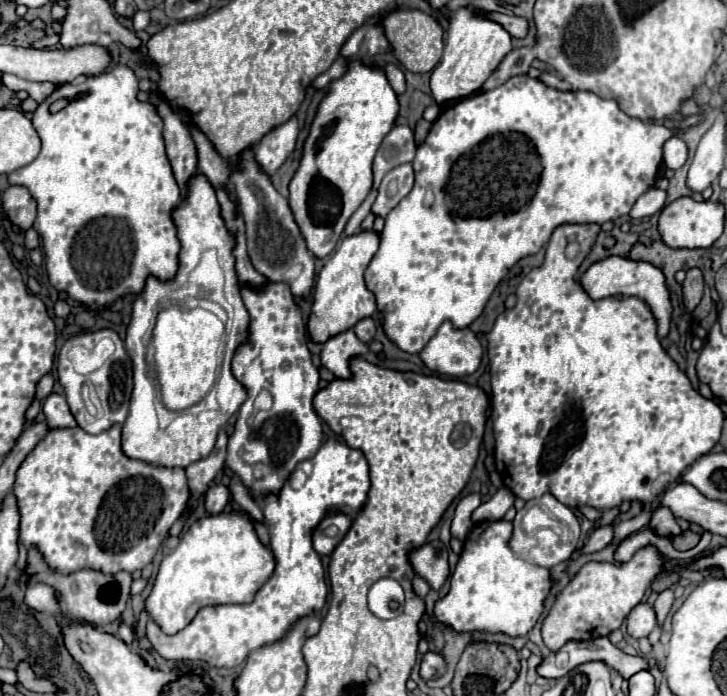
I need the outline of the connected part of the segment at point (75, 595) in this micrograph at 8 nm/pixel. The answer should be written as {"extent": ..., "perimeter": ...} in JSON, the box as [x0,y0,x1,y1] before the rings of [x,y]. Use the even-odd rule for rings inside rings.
{"extent":[26,546,132,628],"perimeter":[[[32,546],[28,550],[28,568],[26,572],[32,574],[32,580],[36,582],[44,582],[50,584],[56,592],[60,592],[62,602],[66,604],[66,612],[68,616],[76,618],[76,620],[86,620],[96,624],[98,628],[102,628],[108,622],[114,622],[120,618],[128,598],[130,598],[130,586],[132,586],[132,574],[130,572],[118,572],[118,578],[114,578],[112,574],[102,574],[90,568],[82,568],[78,572],[70,572],[70,574],[60,574],[54,568],[50,568],[42,556],[42,552]]]}

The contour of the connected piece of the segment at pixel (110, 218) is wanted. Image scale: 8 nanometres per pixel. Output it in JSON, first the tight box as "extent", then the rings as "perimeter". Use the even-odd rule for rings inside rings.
{"extent":[8,64,182,312],"perimeter":[[[122,64],[102,74],[88,76],[86,82],[78,86],[58,86],[36,108],[32,118],[42,140],[40,154],[8,176],[10,184],[26,186],[38,202],[34,230],[42,238],[50,284],[96,312],[102,312],[108,304],[126,294],[140,294],[150,276],[166,282],[178,272],[178,254],[182,246],[172,212],[178,208],[182,196],[166,156],[162,116],[152,102],[138,102],[136,94],[138,78]],[[80,92],[86,94],[84,100],[72,100],[72,104],[58,114],[50,114],[50,98],[76,98]]]}

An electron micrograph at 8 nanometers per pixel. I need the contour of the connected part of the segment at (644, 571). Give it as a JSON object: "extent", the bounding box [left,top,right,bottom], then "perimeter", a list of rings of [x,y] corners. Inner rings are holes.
{"extent":[542,546,666,652],"perimeter":[[[646,546],[640,548],[626,564],[584,564],[572,582],[558,594],[556,604],[542,622],[544,644],[556,652],[570,640],[592,640],[598,636],[608,636],[612,630],[620,628],[630,610],[644,598],[656,576],[664,572],[664,562],[666,556],[656,546]]]}

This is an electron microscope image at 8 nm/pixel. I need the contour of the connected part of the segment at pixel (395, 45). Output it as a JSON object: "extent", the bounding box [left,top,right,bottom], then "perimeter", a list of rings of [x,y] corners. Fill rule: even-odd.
{"extent":[380,8,442,72],"perimeter":[[[400,8],[392,10],[386,16],[380,18],[380,26],[384,28],[384,34],[390,42],[390,48],[398,62],[402,62],[410,72],[430,72],[442,58],[442,26],[428,14],[420,10]]]}

